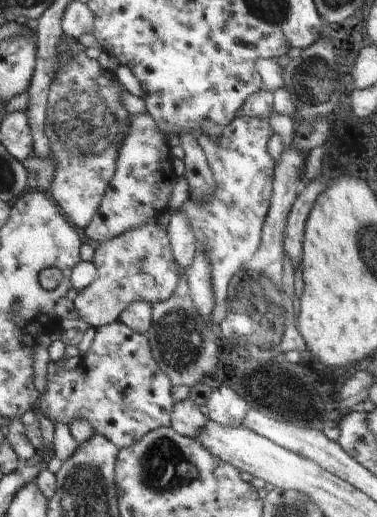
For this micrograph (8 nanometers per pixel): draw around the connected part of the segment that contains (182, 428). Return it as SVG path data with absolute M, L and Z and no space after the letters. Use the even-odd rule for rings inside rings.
M191 399L175 403L173 413L171 413L171 429L187 439L195 439L205 427L209 419L199 413L199 407L193 405Z

